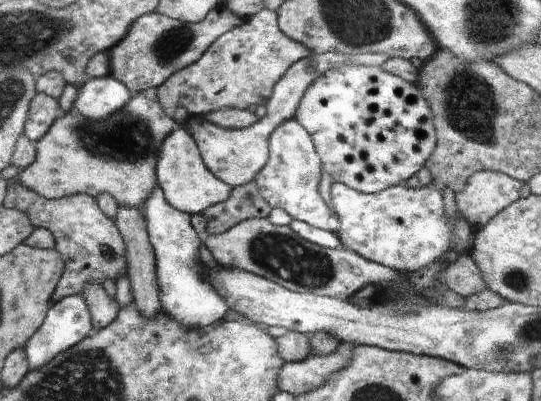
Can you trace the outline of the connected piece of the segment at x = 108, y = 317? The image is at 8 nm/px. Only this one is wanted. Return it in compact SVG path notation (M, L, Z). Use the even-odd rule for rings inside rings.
M86 284L81 294L86 298L86 306L89 307L90 316L97 329L110 325L120 313L117 300L108 296L101 284Z

